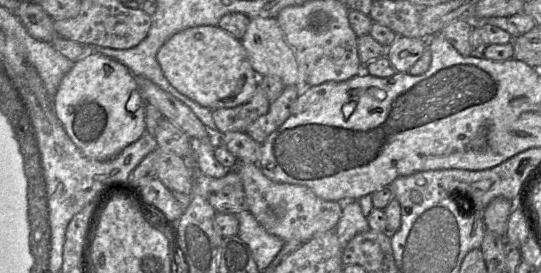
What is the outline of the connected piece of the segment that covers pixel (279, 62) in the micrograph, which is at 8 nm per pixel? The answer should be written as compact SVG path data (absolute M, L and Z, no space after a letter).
M276 18L250 19L246 33L240 41L247 52L252 68L259 77L274 76L279 78L285 87L301 87L294 50L287 43Z

